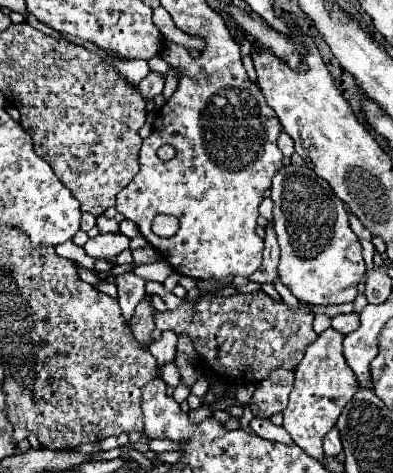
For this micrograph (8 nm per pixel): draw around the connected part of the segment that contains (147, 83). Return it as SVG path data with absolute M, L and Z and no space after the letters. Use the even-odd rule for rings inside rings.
M150 72L146 78L142 78L142 82L138 84L138 88L140 88L142 96L144 96L146 100L150 100L150 98L154 98L156 94L162 92L162 88L164 88L164 76L158 74L158 72Z

